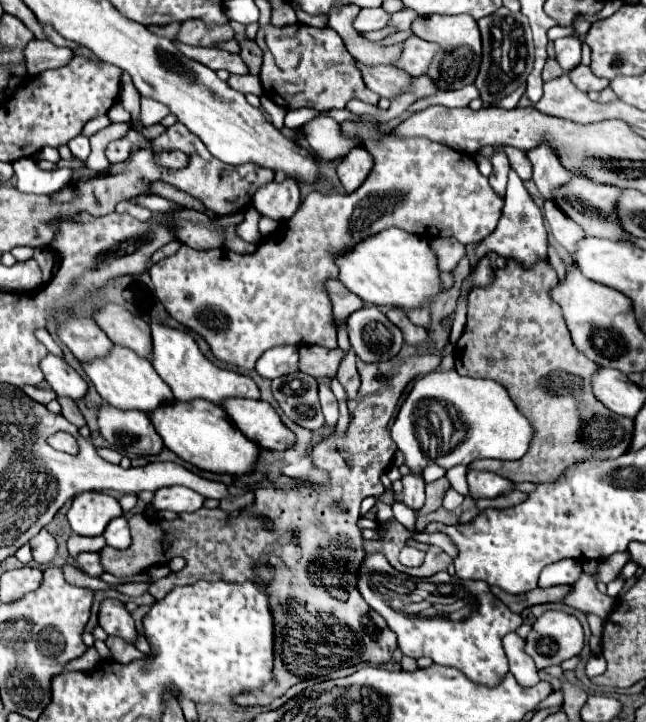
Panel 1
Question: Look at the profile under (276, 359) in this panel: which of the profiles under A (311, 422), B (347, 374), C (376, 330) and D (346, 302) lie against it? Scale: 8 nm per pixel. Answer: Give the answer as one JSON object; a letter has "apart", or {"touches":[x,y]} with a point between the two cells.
{"A":{"touches":[285,374]},"B":"apart","C":"apart","D":"apart"}

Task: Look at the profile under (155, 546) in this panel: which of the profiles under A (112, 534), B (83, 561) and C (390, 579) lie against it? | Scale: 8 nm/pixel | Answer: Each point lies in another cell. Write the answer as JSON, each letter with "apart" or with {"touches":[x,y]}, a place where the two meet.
{"A":{"touches":[131,538]},"B":{"touches":[99,562]},"C":{"touches":[369,606]}}

